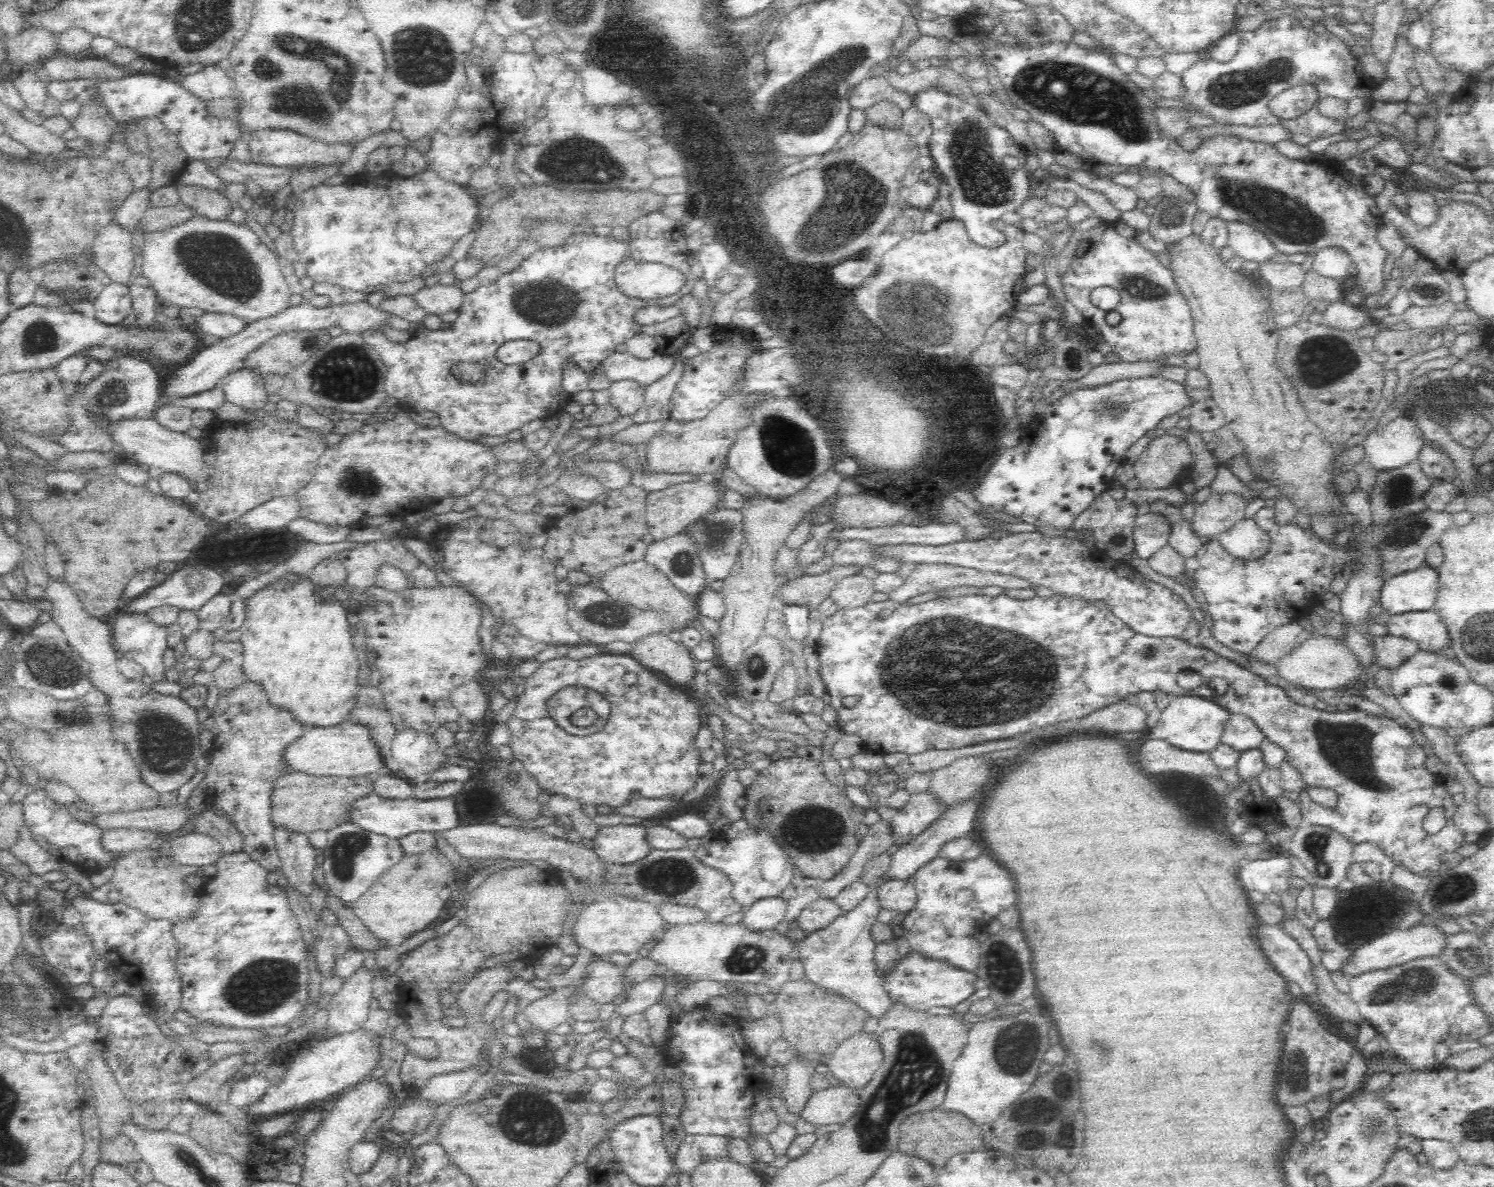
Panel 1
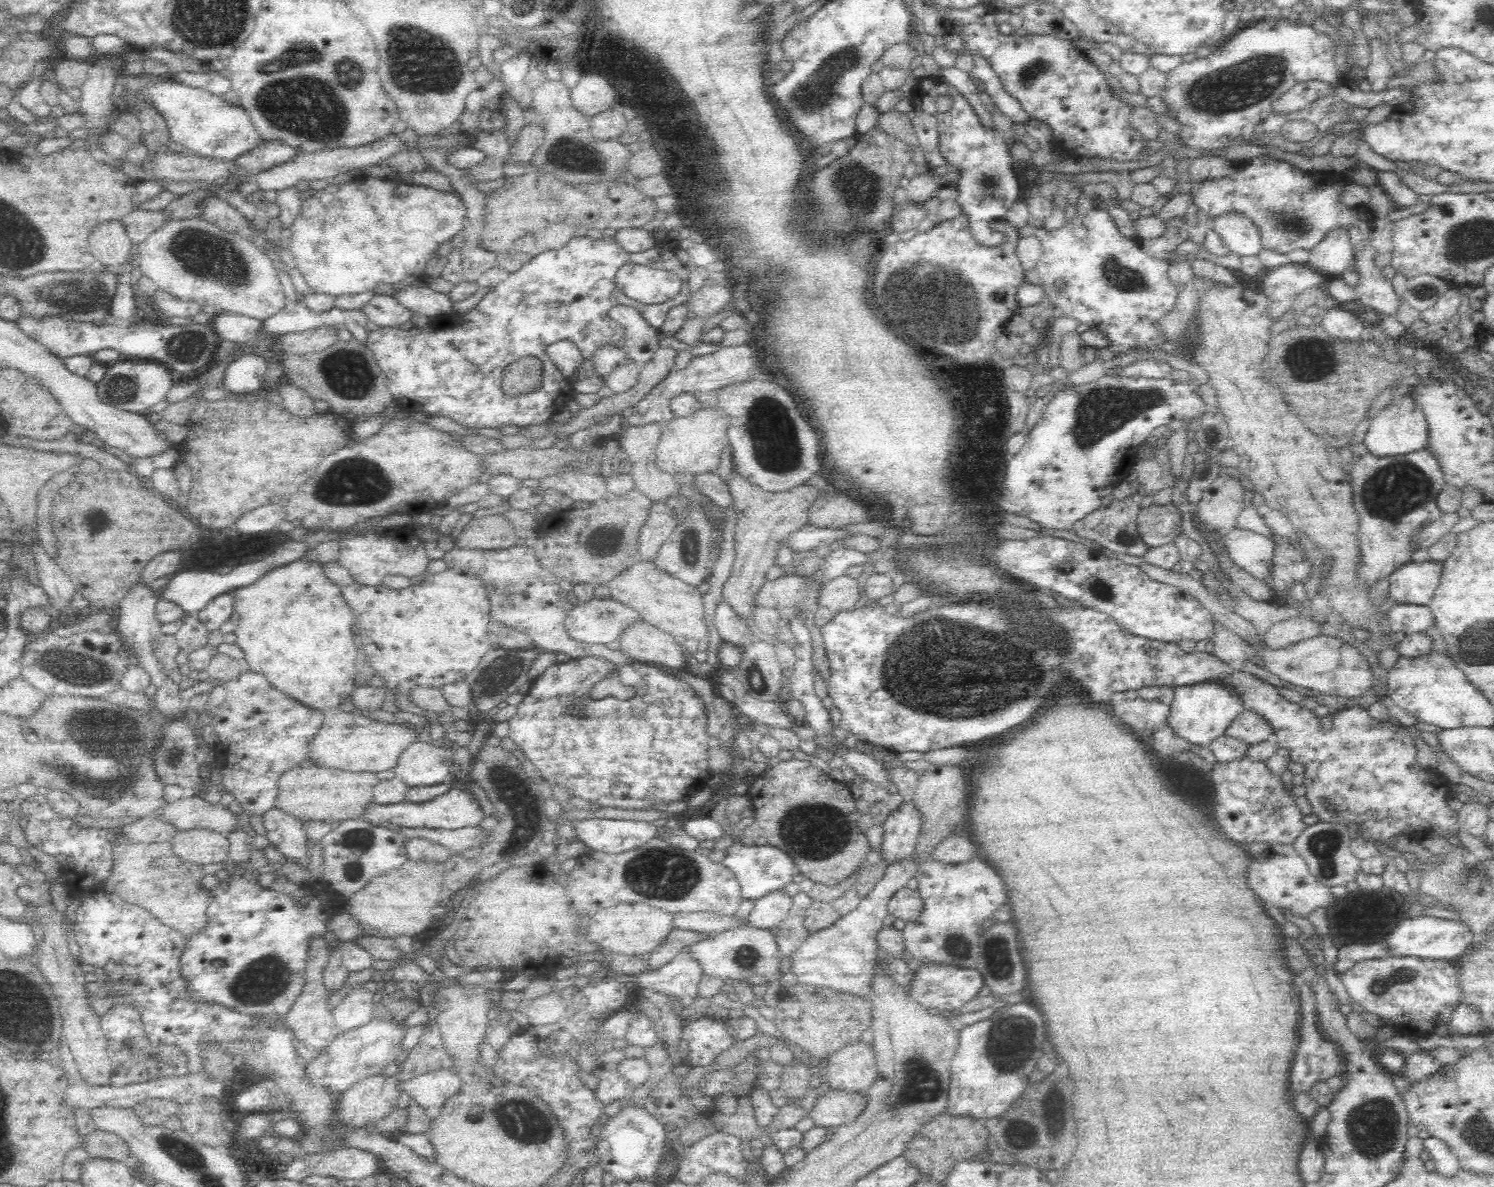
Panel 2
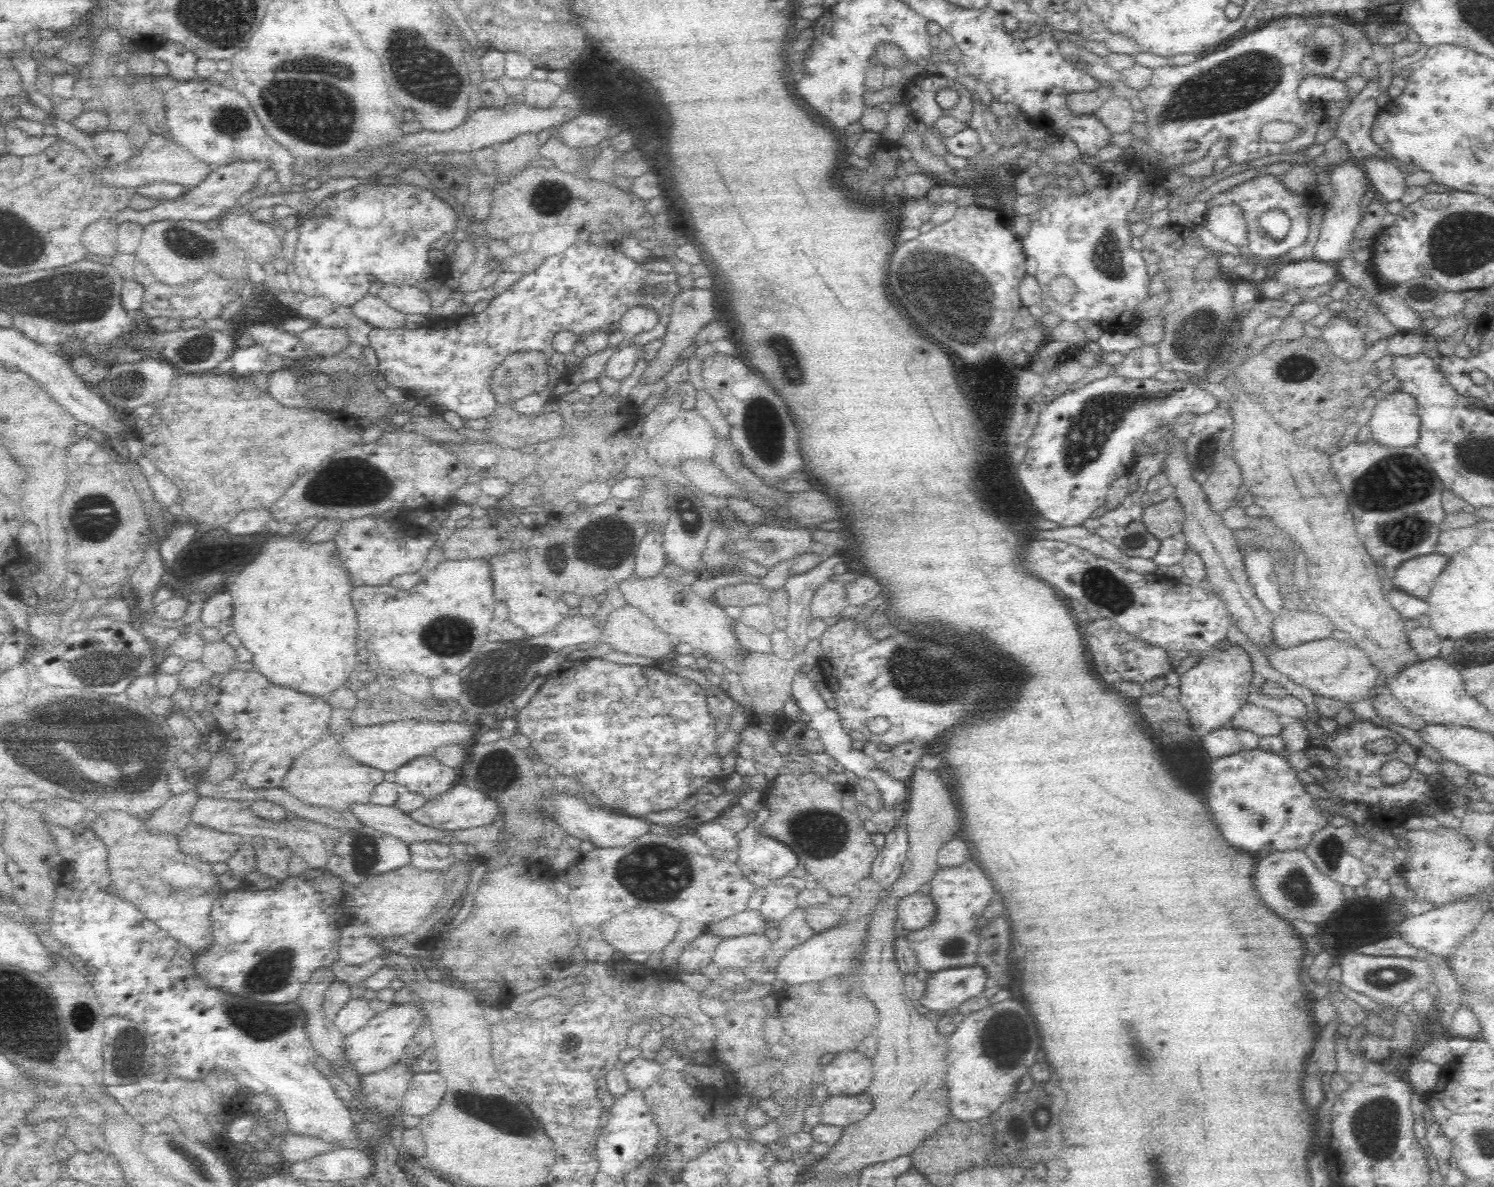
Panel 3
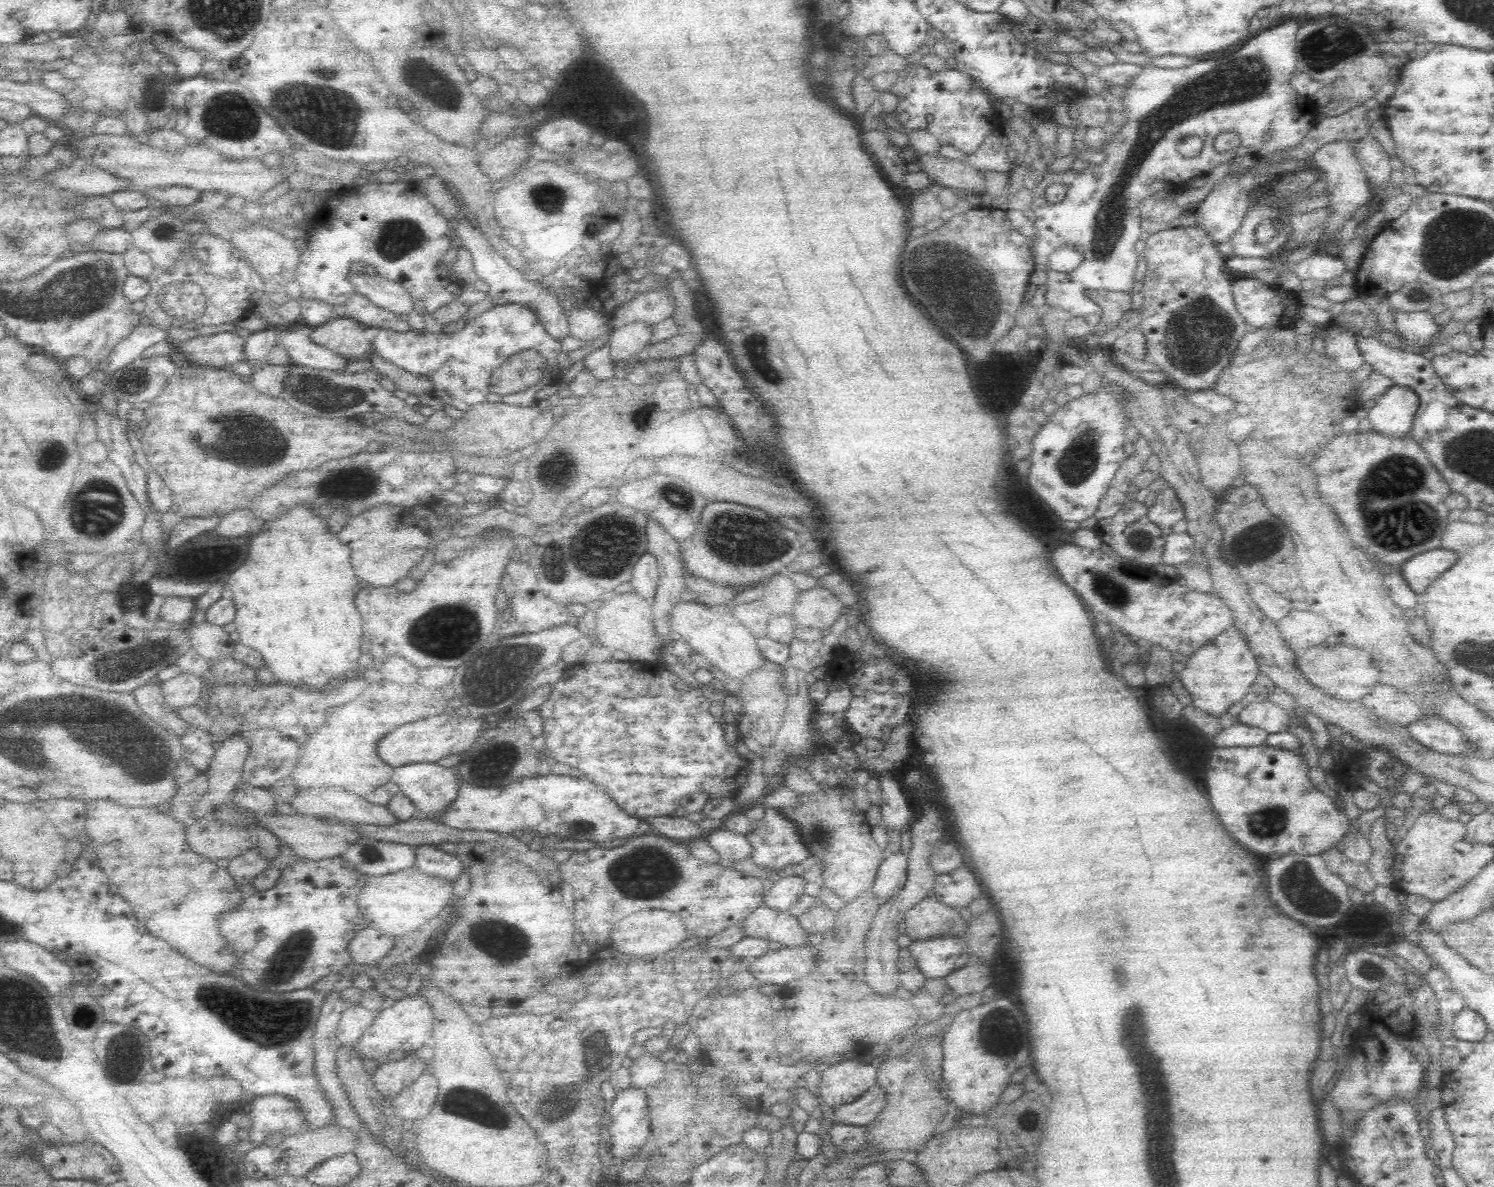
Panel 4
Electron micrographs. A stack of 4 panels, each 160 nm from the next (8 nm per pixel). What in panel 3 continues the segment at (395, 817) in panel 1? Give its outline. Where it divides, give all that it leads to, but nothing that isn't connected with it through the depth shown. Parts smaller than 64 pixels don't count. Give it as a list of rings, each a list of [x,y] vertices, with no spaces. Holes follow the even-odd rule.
[[[464,784],[452,787],[440,798],[427,802],[419,810],[412,812],[409,816],[420,824],[427,827],[442,830],[466,830],[467,828],[478,828],[492,824],[501,824],[504,810],[492,796],[486,796],[476,788],[468,788]]]

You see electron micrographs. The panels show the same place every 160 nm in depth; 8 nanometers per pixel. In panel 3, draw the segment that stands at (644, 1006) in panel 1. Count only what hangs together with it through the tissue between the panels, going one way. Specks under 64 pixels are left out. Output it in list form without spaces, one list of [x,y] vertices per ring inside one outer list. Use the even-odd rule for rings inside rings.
[[[710,932],[696,938],[692,944],[688,944],[684,948],[684,952],[679,956],[679,972],[684,972],[684,970],[697,972],[702,966],[709,964],[722,940],[724,940],[722,936],[716,936],[716,934],[710,934]]]

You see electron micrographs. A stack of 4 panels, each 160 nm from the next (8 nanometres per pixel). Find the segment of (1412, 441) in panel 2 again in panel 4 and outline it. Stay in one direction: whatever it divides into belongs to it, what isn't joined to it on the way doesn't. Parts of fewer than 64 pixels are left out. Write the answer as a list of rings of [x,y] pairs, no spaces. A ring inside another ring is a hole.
[[[1393,385],[1369,406],[1365,425],[1386,436],[1406,436],[1420,408],[1418,394]]]

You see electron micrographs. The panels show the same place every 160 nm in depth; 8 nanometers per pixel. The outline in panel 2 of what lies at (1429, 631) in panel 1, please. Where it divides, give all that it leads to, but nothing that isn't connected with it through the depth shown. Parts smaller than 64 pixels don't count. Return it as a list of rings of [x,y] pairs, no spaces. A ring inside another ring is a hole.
[[[1394,603],[1387,611],[1393,632],[1424,632],[1433,625],[1430,607],[1426,604]]]

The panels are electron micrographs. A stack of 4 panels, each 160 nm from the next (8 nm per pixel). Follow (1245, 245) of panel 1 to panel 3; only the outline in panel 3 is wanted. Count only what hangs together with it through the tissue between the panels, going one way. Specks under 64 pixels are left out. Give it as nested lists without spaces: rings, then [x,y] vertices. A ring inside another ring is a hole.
[[[1234,202],[1214,204],[1208,208],[1203,224],[1218,240],[1244,250],[1248,228],[1242,209]]]

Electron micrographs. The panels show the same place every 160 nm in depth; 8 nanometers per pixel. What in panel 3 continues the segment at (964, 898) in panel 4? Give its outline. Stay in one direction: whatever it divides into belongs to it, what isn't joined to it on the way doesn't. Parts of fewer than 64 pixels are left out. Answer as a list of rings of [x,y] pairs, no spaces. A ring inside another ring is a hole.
[[[974,862],[960,866],[938,869],[930,882],[930,898],[937,913],[930,926],[907,933],[907,941],[916,953],[918,968],[930,974],[952,967],[967,967],[977,964],[978,935],[976,918],[981,916],[986,904],[992,900],[994,888],[984,872]]]

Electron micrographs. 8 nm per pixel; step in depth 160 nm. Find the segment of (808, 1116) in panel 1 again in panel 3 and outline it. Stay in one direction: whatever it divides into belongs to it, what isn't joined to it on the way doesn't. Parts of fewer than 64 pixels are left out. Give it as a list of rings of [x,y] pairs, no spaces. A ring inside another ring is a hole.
[[[867,1092],[857,1095],[838,1095],[820,1097],[822,1125],[850,1126],[863,1118],[873,1109],[873,1100]]]

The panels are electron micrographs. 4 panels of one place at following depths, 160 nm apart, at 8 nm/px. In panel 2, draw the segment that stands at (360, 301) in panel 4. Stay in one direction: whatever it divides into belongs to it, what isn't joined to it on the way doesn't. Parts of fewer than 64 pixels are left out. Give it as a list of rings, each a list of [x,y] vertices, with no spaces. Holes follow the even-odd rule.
[[[390,294],[374,295],[372,300],[360,309],[367,322],[377,327],[398,327],[412,320],[414,314],[401,306]]]

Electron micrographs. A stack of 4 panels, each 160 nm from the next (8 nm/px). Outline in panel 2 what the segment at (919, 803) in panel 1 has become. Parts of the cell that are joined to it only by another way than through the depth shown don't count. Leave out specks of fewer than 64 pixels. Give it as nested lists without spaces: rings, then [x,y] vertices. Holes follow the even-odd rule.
[[[904,801],[898,810],[888,816],[883,825],[879,859],[884,868],[912,855],[921,823],[921,815],[910,801]]]

